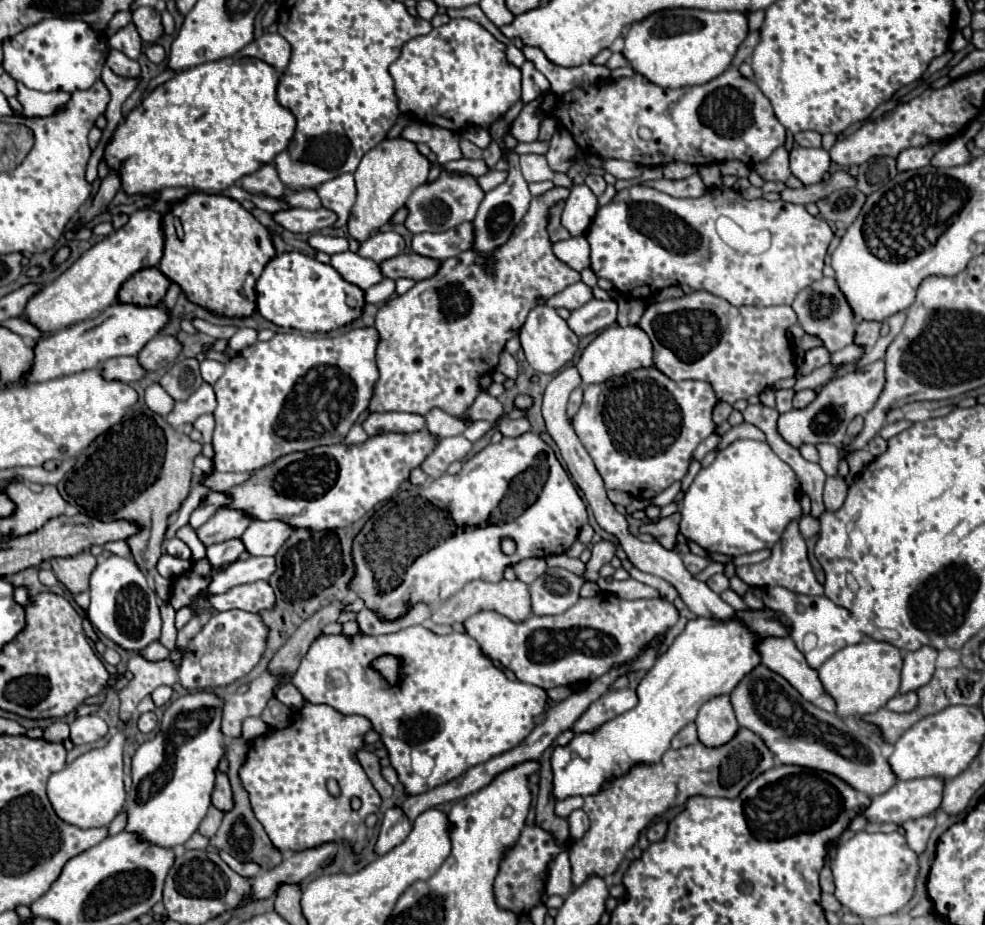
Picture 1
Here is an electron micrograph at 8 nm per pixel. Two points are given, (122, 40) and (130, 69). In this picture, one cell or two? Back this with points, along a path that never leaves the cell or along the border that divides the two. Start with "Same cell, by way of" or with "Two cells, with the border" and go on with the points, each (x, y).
Two cells, with the border (109, 48), (117, 49), (118, 51), (125, 53), (128, 57), (130, 57), (130, 59), (138, 60)

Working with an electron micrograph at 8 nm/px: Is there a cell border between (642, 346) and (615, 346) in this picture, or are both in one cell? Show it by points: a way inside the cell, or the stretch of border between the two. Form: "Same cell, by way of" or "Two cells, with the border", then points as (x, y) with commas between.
Same cell, by way of (631, 350)

